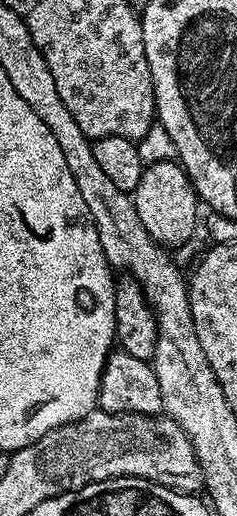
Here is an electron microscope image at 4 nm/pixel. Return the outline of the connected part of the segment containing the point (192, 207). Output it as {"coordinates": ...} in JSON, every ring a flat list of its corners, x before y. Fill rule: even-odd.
{"coordinates":[[157,159,147,165,132,195,140,222,149,236,162,247,180,246,191,238,198,220,200,201,186,171,175,159]]}

